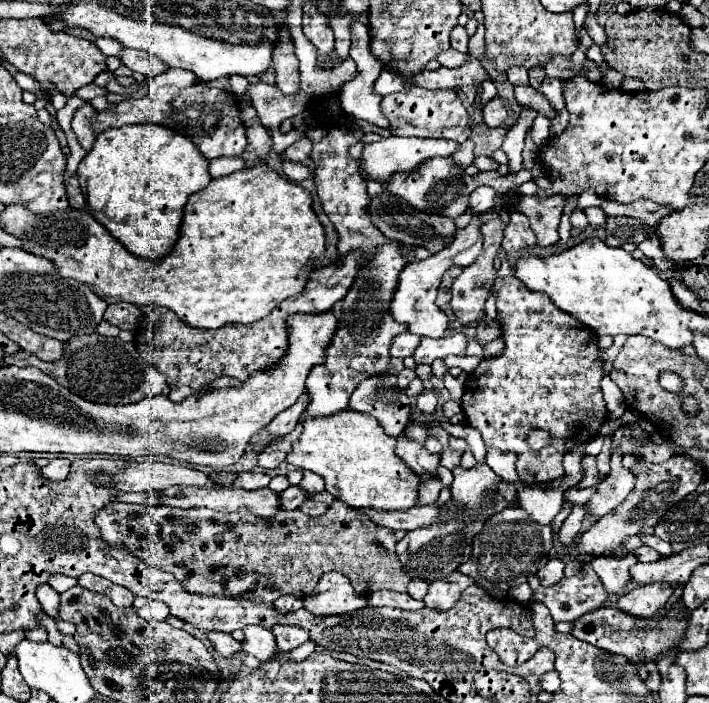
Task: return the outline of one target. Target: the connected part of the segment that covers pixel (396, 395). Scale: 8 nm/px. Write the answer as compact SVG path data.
M393 372L363 380L351 394L349 408L371 414L389 436L399 436L411 420L411 400L399 390Z

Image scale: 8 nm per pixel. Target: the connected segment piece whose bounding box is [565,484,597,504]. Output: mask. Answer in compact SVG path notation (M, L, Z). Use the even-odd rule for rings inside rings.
M597 484L595 486L591 486L591 488L587 488L587 492L573 492L571 488L565 492L565 500L569 500L571 504L585 504L589 498L591 498L591 494L595 494L593 490L597 488Z

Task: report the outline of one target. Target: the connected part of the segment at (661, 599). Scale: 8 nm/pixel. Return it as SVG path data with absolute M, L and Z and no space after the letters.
M653 582L637 586L617 600L617 608L639 618L651 618L671 598L673 588L667 582Z

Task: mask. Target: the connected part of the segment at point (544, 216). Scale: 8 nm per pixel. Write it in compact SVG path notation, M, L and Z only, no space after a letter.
M519 196L515 210L529 218L529 224L537 236L537 246L545 248L559 240L559 220L563 214L563 198L535 198L535 196Z

